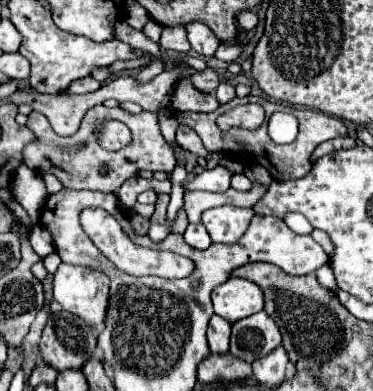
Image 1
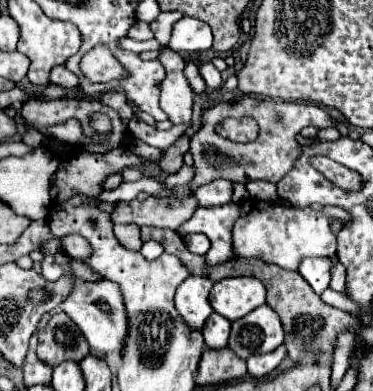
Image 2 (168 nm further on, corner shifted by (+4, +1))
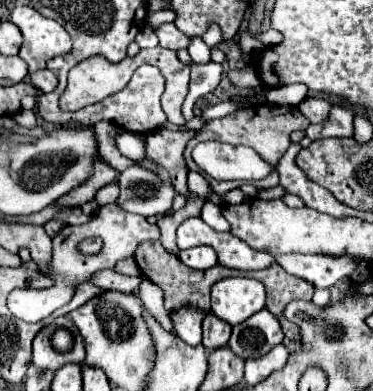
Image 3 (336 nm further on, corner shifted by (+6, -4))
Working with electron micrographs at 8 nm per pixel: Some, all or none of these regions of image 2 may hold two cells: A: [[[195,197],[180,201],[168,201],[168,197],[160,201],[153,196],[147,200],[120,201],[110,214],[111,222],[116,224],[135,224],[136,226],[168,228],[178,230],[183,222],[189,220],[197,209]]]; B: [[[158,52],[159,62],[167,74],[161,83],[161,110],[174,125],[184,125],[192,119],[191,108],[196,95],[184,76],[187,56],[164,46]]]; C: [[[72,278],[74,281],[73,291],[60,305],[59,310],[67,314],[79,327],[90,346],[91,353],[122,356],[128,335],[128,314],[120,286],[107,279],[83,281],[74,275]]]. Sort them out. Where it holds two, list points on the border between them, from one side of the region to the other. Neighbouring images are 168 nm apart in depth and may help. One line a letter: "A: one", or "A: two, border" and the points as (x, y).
A: one
B: one
C: one

